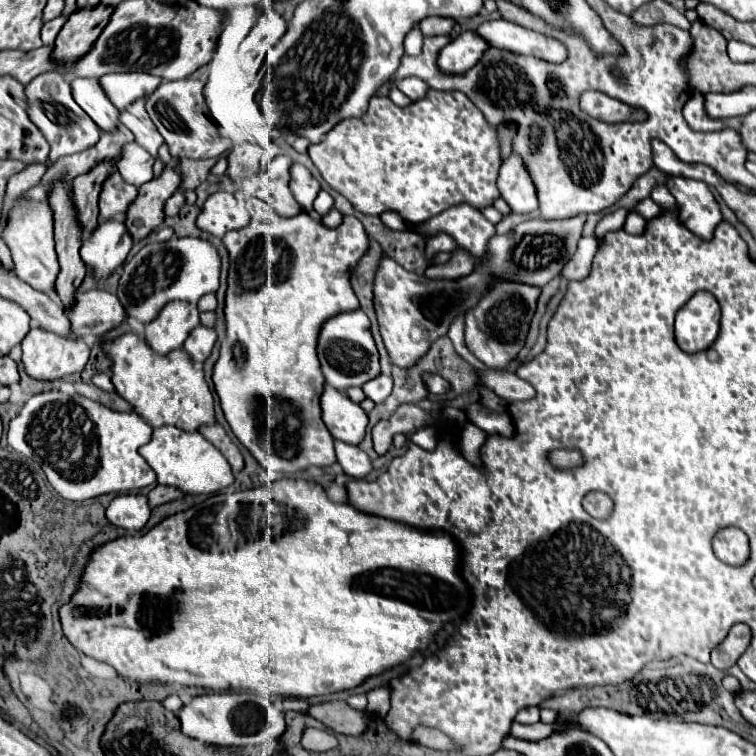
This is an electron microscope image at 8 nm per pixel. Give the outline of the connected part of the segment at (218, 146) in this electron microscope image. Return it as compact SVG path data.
M177 79L167 81L157 87L157 91L151 93L147 99L147 113L157 125L159 133L165 137L165 143L169 145L169 153L175 159L189 157L189 159L207 159L207 157L219 157L225 151L229 151L229 143L221 137L215 121L211 119L207 105L203 103L203 81L199 79Z

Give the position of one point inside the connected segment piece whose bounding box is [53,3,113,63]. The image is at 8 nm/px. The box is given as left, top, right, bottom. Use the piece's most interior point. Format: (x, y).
(84, 26)

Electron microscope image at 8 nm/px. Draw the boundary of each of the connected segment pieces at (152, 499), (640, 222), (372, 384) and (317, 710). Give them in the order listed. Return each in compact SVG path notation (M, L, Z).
M157 485L155 489L151 489L149 495L147 495L151 509L155 509L155 507L159 507L159 505L163 505L163 503L181 499L181 497L183 497L183 495L179 495L179 491L175 491L173 487L159 487L159 485Z
M636 212L628 213L623 229L630 234L641 234L646 228L647 221Z
M377 375L375 379L367 381L361 389L363 393L367 395L367 399L371 399L375 405L377 403L383 403L389 395L391 395L391 389L393 389L393 379L389 375Z
M329 701L309 707L311 717L321 721L325 727L329 727L335 733L343 735L359 735L365 731L365 713L351 711L345 701Z

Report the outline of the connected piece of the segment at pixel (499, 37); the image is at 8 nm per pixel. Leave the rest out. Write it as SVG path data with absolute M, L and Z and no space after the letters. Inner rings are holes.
M497 19L497 21L485 21L479 25L477 33L489 41L491 47L497 49L507 49L513 53L523 53L523 55L533 55L551 63L561 63L567 57L567 49L561 41L555 37L525 29L517 23Z

